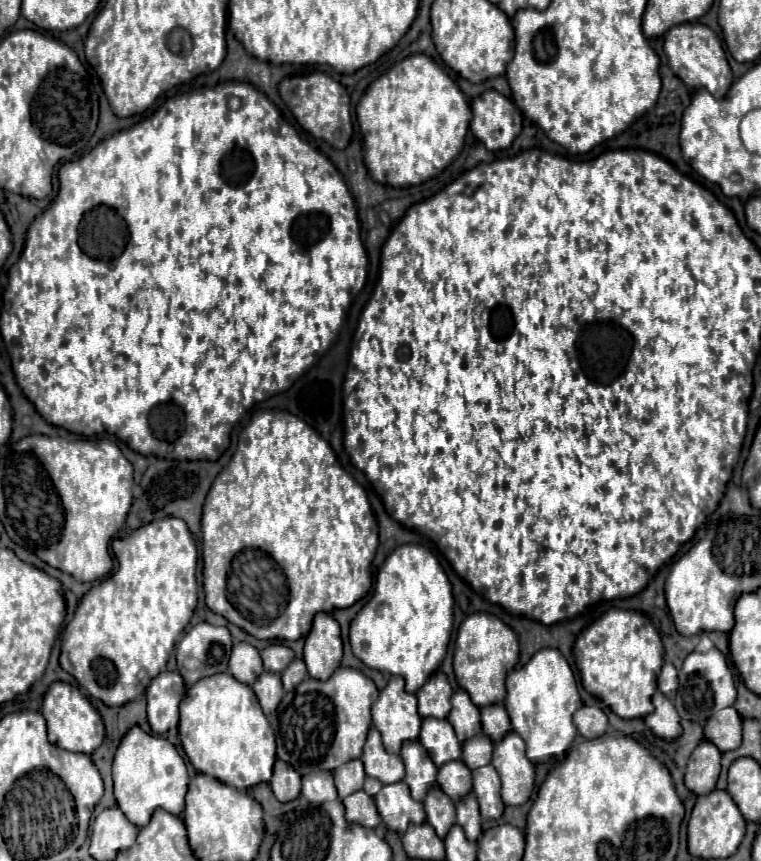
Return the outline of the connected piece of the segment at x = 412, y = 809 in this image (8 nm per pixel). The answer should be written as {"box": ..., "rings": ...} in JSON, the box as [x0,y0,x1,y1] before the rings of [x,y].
{"box":[374,782,426,834],"rings":[[[404,782],[382,786],[382,790],[374,796],[374,800],[388,830],[394,830],[398,834],[404,832],[404,828],[408,828],[410,822],[422,824],[426,820],[422,802],[416,802],[410,796],[410,790]]]}

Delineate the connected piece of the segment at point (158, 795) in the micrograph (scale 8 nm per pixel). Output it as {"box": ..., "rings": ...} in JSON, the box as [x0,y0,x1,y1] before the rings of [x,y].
{"box":[112,724,188,828],"rings":[[[134,724],[120,740],[112,762],[112,776],[116,802],[128,820],[132,820],[132,824],[138,828],[148,824],[156,808],[164,808],[176,816],[184,810],[184,796],[188,786],[188,770],[184,758],[166,738],[144,732],[138,724]]]}

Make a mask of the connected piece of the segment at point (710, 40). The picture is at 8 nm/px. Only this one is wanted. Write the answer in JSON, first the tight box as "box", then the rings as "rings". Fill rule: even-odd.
{"box":[664,22,732,96],"rings":[[[692,22],[692,24],[680,24],[680,26],[670,28],[666,32],[664,52],[668,56],[672,72],[688,88],[706,88],[708,92],[712,92],[712,96],[724,96],[724,92],[728,92],[728,88],[732,84],[730,64],[726,60],[720,38],[708,26]]]}

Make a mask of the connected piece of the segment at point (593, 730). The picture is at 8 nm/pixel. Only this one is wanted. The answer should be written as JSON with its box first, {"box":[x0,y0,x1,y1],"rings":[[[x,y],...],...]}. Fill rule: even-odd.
{"box":[574,706,608,740],"rings":[[[582,706],[580,710],[574,712],[574,724],[584,738],[592,740],[606,732],[608,718],[598,706]]]}

